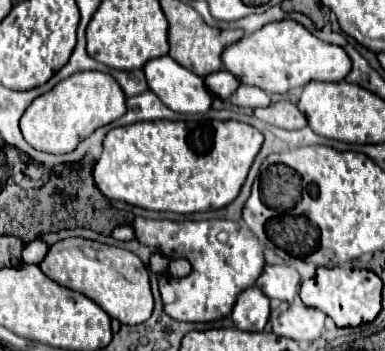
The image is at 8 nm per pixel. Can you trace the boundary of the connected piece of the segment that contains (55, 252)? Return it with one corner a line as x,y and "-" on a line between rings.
71,237
56,242
48,250
46,258
40,264
40,270
48,274
54,282
72,288
76,292
82,292
84,296
94,300
110,318
120,320
120,324
142,324
150,318
154,306
148,271
161,274
167,272
168,265
169,259
160,252
153,253
150,264
144,266
136,254
124,248
88,242
81,237

